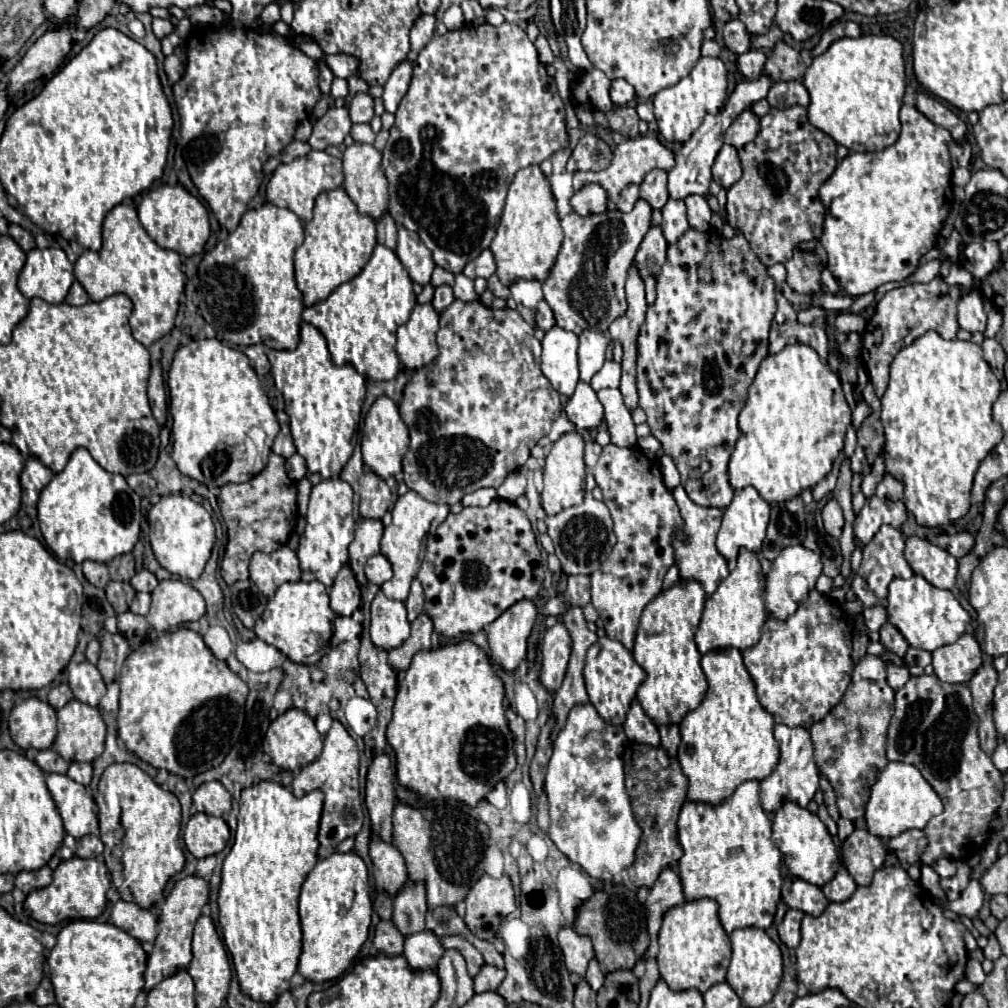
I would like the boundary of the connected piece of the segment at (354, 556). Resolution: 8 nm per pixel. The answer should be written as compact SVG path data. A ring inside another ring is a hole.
M362 519L356 529L354 541L350 543L348 565L354 571L360 587L364 587L368 583L368 579L364 575L364 565L366 565L366 559L374 555L374 551L380 551L382 531L384 531L384 527L382 527L380 519Z

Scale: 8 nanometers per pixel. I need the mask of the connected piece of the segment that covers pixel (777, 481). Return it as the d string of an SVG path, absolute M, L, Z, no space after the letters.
M794 343L786 345L776 355L768 355L760 365L756 379L748 389L748 401L740 411L738 425L742 435L736 441L734 453L728 463L732 489L742 491L742 487L754 487L768 503L784 503L798 497L804 489L812 489L830 473L834 459L844 449L846 427L850 423L852 411L844 399L840 379L828 365L820 361L818 353L812 347Z

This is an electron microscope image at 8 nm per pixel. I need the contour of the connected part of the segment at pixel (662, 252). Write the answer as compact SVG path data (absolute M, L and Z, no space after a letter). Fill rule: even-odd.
M652 227L636 257L634 257L634 267L638 267L638 273L642 275L642 279L646 277L658 277L658 271L662 269L662 263L666 261L666 249L668 249L668 243L660 231L660 227Z

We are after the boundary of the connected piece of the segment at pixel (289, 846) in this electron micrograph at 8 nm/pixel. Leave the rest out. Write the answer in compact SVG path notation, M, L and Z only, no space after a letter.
M262 781L241 792L234 845L226 855L222 867L222 883L217 900L218 923L236 969L240 991L260 1003L276 1003L278 995L290 991L290 979L298 971L298 957L302 953L298 900L306 875L318 861L316 833L322 813L322 801L324 795L318 789L296 799L290 789L274 781Z

